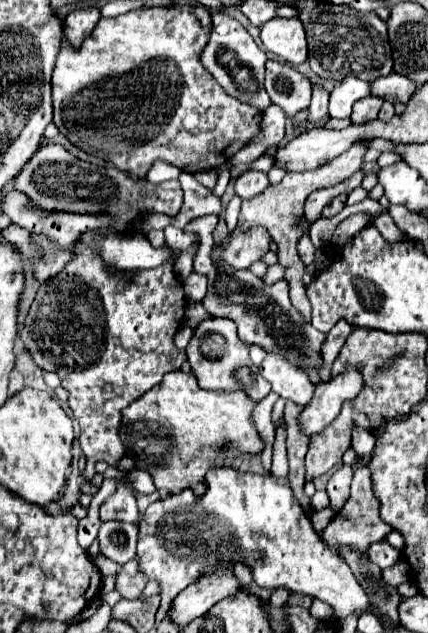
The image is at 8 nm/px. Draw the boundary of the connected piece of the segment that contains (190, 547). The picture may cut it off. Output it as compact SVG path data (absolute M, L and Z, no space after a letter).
M213 467L207 477L207 491L197 497L189 487L177 495L167 495L147 507L147 511L139 517L137 529L137 561L139 573L147 579L153 579L161 587L161 601L169 603L179 591L187 585L199 581L209 567L217 569L233 569L237 563L251 569L253 581L259 587L277 589L285 587L301 595L317 597L329 603L335 609L337 617L347 617L351 613L369 611L369 599L357 579L353 577L347 563L339 557L339 553L323 543L323 539L315 533L311 519L305 509L295 499L291 485L287 479L279 479L275 475L257 475L243 473L231 467Z

